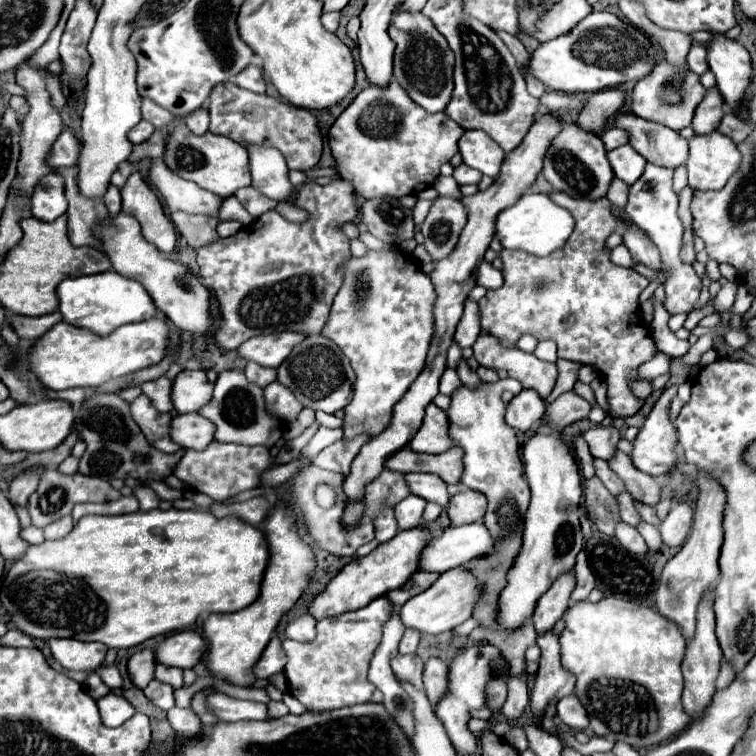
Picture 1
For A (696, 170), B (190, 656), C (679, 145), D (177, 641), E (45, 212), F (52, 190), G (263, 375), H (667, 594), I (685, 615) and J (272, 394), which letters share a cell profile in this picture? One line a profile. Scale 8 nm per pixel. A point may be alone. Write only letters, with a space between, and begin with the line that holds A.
A
B D
C
E F
G
H I
J

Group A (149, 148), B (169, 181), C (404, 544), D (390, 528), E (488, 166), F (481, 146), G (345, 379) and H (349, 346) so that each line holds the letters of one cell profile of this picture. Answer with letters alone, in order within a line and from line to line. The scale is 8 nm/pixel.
A
B
C
D
E F
G
H

